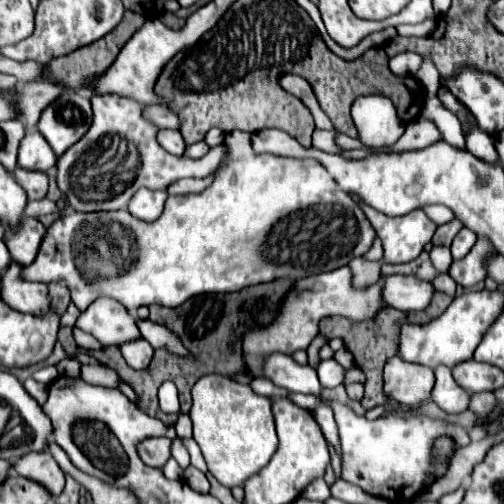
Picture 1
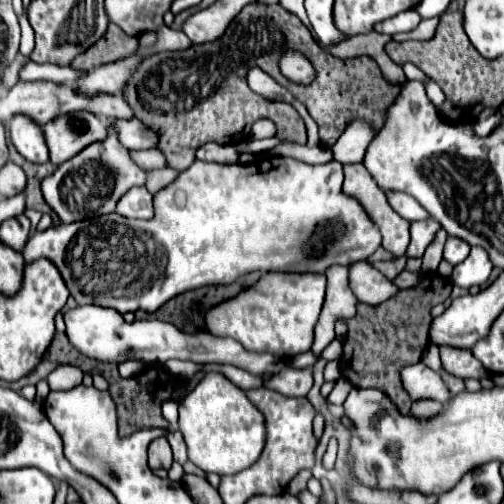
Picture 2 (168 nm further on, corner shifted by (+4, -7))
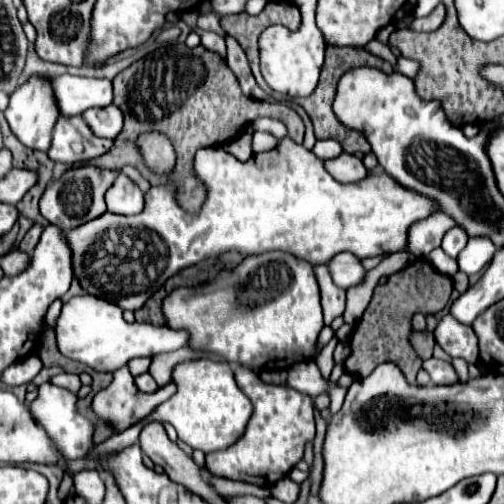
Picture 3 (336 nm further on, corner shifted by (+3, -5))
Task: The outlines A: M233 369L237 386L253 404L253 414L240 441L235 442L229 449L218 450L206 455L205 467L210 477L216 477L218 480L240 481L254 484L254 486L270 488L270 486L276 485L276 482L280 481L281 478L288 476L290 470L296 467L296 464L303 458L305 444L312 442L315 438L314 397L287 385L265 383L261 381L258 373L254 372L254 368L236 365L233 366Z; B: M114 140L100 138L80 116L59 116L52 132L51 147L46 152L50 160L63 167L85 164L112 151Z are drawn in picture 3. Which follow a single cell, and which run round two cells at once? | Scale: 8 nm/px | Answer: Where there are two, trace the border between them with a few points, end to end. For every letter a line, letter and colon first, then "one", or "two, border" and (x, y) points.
A: one
B: one

